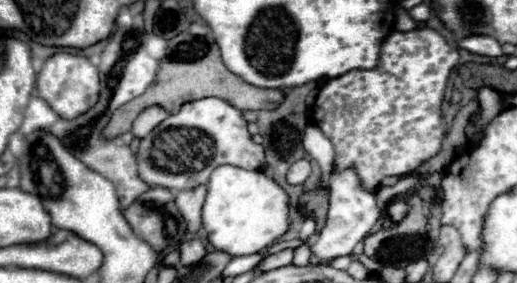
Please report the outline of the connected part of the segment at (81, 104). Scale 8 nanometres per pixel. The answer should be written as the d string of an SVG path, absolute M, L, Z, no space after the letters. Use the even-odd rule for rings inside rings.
M60 51L44 61L38 73L36 89L38 89L38 95L42 95L42 99L46 99L60 117L76 119L78 115L88 111L92 105L96 105L98 91L100 91L100 79L90 59L82 55L70 55L70 53Z

